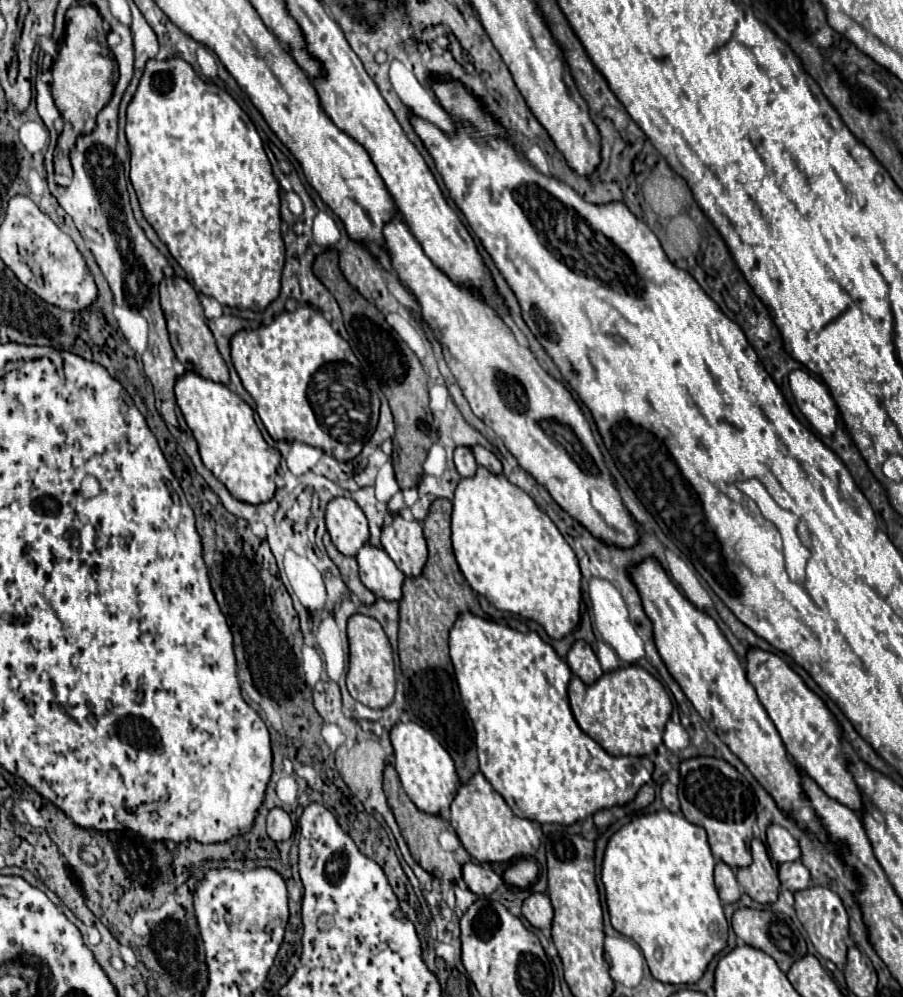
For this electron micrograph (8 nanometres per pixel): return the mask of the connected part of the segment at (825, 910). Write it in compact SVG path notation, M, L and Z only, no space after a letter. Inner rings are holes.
M811 887L795 893L795 911L805 927L811 943L815 945L817 953L829 961L833 961L837 967L843 967L847 960L848 947L846 940L849 938L849 916L839 895L833 893L827 887Z

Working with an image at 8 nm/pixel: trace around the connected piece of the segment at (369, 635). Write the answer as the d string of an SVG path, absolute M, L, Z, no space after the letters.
M353 615L347 623L347 635L351 645L347 689L351 697L371 709L389 707L395 695L395 665L393 665L393 651L383 627L371 617Z

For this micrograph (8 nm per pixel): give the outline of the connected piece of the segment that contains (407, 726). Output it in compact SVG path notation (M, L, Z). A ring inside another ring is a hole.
M397 723L391 729L391 743L395 749L395 769L401 777L403 789L409 799L425 813L441 815L449 809L461 781L455 769L451 755L443 749L443 745L417 723Z

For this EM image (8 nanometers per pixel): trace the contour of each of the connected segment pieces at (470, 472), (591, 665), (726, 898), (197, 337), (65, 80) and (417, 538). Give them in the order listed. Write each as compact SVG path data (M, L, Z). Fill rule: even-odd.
M457 447L455 449L455 467L461 477L473 477L477 469L477 461L469 447Z
M575 641L575 643L573 643L571 651L567 653L567 665L571 667L571 671L573 671L585 685L595 683L595 681L603 675L597 655L593 653L593 649L591 649L585 641Z
M719 861L717 867L715 867L715 885L717 885L719 897L721 897L721 901L725 905L737 903L739 897L741 897L741 893L743 893L743 889L737 883L735 871L729 865L725 865L723 861Z
M165 277L161 281L159 291L161 291L161 307L163 307L163 313L167 319L167 329L171 335L171 345L175 349L177 359L187 367L187 371L193 371L209 381L229 385L229 369L217 351L213 333L209 331L207 319L203 315L201 301L199 301L195 289L191 287L191 283L181 277L173 277L173 279Z
M77 5L67 11L67 27L65 37L59 47L59 59L53 65L53 83L51 93L57 109L65 119L65 129L59 135L59 143L55 149L55 173L71 177L71 161L69 153L75 147L77 137L83 133L85 121L95 117L107 101L111 101L111 93L115 89L115 55L107 45L107 33L103 29L103 19L99 17L93 5Z
M395 515L393 523L383 527L381 543L407 577L419 577L427 563L427 543L419 521L405 521L401 515Z

